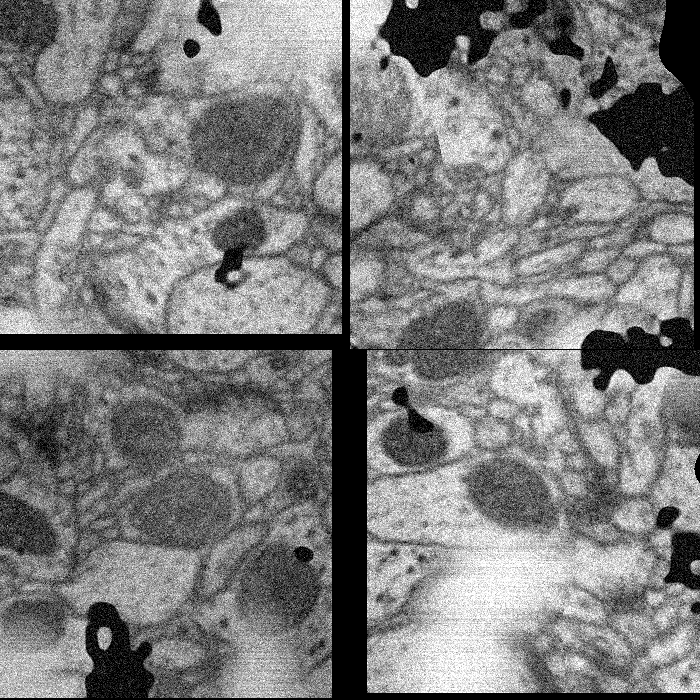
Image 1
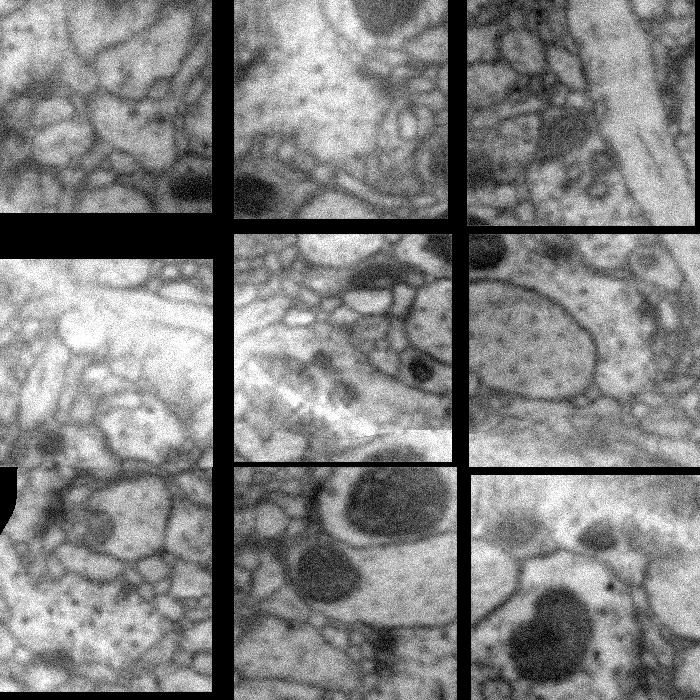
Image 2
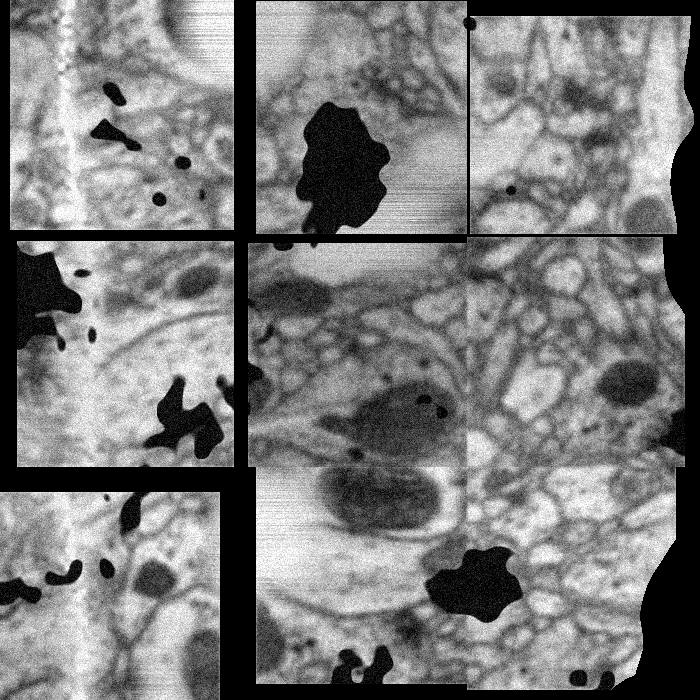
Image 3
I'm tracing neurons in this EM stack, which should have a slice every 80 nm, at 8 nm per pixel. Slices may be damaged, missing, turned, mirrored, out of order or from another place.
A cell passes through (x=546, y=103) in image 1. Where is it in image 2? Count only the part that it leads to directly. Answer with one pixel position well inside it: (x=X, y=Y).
(x=127, y=70)

